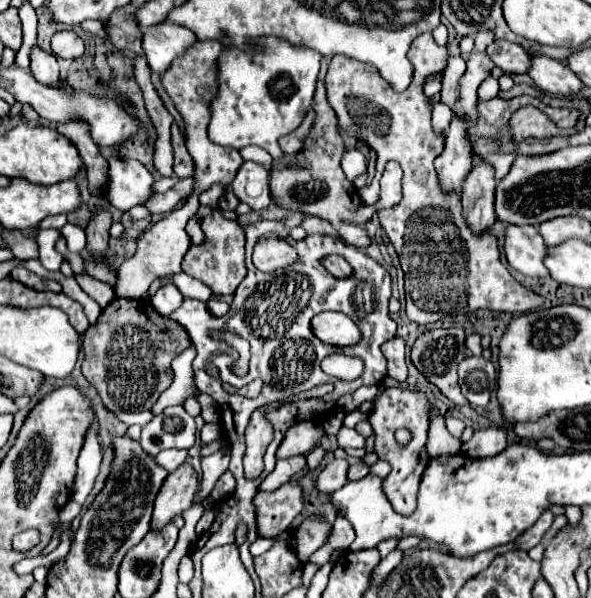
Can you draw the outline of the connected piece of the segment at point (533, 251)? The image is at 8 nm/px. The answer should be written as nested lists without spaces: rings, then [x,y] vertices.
[[[507,225],[505,245],[503,245],[507,263],[527,277],[547,277],[543,265],[545,243],[535,225]]]

